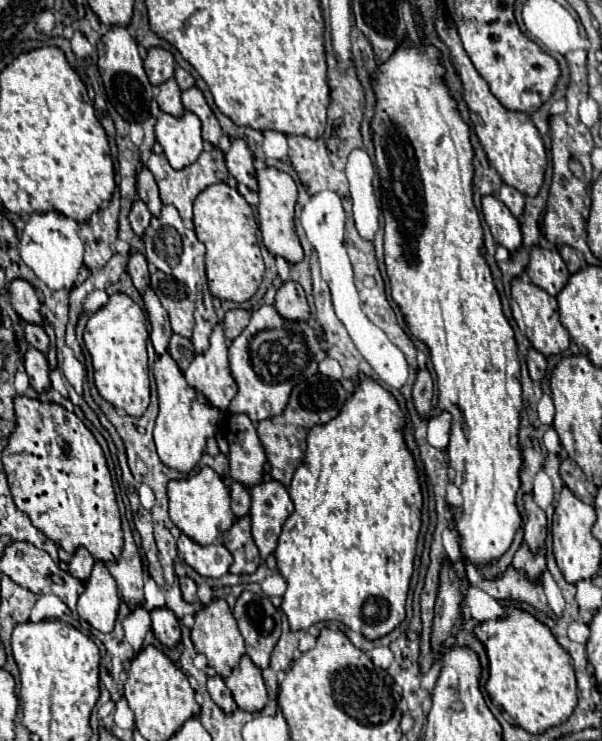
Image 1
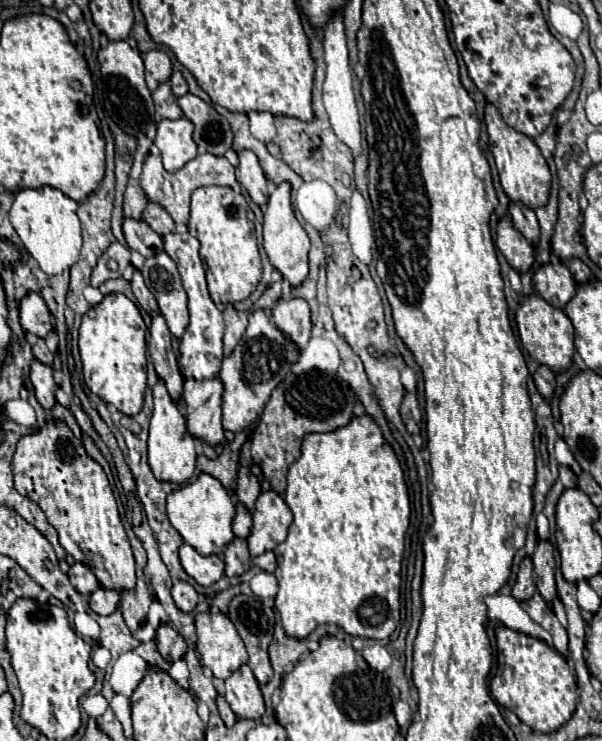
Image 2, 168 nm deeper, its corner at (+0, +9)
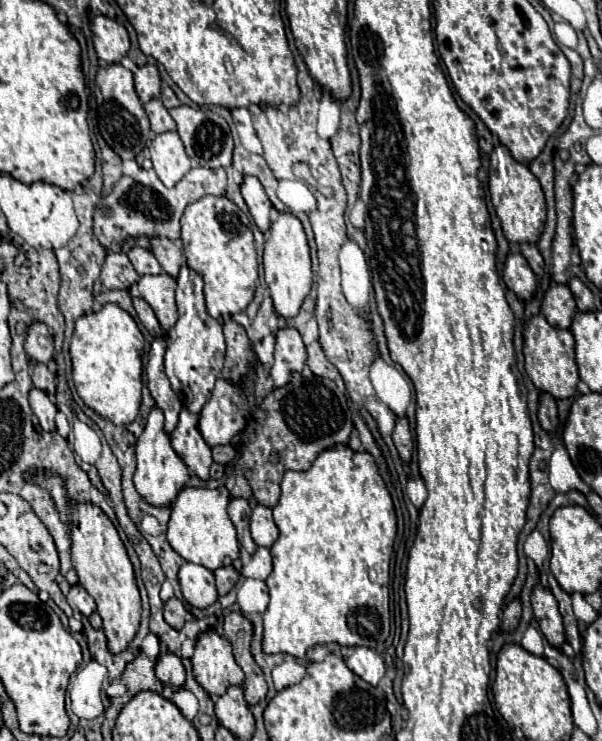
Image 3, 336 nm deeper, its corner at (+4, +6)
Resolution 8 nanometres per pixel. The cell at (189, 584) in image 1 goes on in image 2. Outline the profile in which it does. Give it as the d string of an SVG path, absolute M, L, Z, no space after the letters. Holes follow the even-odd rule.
M174 581L174 587L172 587L172 597L174 597L174 603L176 607L182 611L182 613L192 613L196 603L198 603L198 593L194 591L194 587L186 581Z

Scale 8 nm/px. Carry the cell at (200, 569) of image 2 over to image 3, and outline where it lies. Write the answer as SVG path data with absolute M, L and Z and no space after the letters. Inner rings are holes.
M184 560L180 566L180 572L178 572L178 580L180 580L184 598L192 606L206 608L216 602L218 590L216 590L216 580L214 580L212 570Z

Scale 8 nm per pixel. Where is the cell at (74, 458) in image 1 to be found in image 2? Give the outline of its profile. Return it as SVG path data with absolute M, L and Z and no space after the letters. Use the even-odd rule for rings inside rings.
M50 421L44 429L22 437L12 467L16 491L32 499L46 513L48 521L56 527L60 545L66 553L90 567L100 587L116 591L134 589L136 563L108 477L102 467L86 455L72 431L60 421Z

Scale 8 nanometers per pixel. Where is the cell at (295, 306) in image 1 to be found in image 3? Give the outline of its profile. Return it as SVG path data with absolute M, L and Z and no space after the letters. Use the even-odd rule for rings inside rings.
M292 326L280 328L276 334L274 364L270 370L274 384L276 386L288 384L292 378L292 372L300 372L304 362L306 362L306 348L300 332Z

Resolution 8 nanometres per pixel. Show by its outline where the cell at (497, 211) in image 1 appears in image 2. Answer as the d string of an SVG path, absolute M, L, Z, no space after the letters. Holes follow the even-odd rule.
M504 217L498 223L498 233L496 233L496 247L500 253L506 257L512 269L518 273L530 271L534 263L534 249L532 245L512 227L512 219Z

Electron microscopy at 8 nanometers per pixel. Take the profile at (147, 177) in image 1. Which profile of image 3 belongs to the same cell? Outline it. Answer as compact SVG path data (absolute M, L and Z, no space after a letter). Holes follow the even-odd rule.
M152 236L150 244L152 244L152 252L158 258L162 270L176 278L178 268L180 268L182 260L184 260L182 250L170 238L160 238L160 236Z

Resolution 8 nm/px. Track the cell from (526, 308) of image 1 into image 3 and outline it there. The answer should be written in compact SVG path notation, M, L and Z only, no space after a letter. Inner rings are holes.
M542 314L532 316L524 330L524 360L526 372L538 390L550 392L554 398L568 398L576 392L578 366L574 360L574 338L568 330L548 324Z

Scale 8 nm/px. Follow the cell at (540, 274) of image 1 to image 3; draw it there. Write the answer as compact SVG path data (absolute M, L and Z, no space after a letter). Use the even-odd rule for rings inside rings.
M552 284L542 298L540 314L552 326L568 328L574 312L576 312L576 302L574 302L574 294L570 292L570 288L566 284Z

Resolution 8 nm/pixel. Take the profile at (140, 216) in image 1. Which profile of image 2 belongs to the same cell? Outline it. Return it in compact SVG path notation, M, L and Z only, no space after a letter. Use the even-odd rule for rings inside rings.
M124 219L124 237L132 251L138 251L142 257L154 257L158 253L164 253L162 237L156 235L144 221Z

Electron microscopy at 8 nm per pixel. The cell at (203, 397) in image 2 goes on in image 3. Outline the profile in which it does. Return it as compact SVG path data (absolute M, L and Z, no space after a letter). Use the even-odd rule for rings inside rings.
M186 406L180 412L176 430L172 432L172 444L184 464L202 480L208 480L208 470L212 464L212 454L198 430L198 414L190 412Z

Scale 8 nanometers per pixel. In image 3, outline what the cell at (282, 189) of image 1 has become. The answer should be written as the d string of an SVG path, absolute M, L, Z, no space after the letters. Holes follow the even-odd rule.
M280 212L278 220L272 222L266 232L264 244L264 280L270 288L274 310L284 318L294 318L310 292L312 286L312 270L310 270L310 250L306 242L304 228L300 220L290 212Z

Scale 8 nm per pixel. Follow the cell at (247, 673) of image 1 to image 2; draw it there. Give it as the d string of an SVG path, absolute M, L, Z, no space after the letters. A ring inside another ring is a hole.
M242 665L226 679L224 699L228 701L230 709L238 719L260 721L264 715L264 699L260 693L260 685L248 665Z

